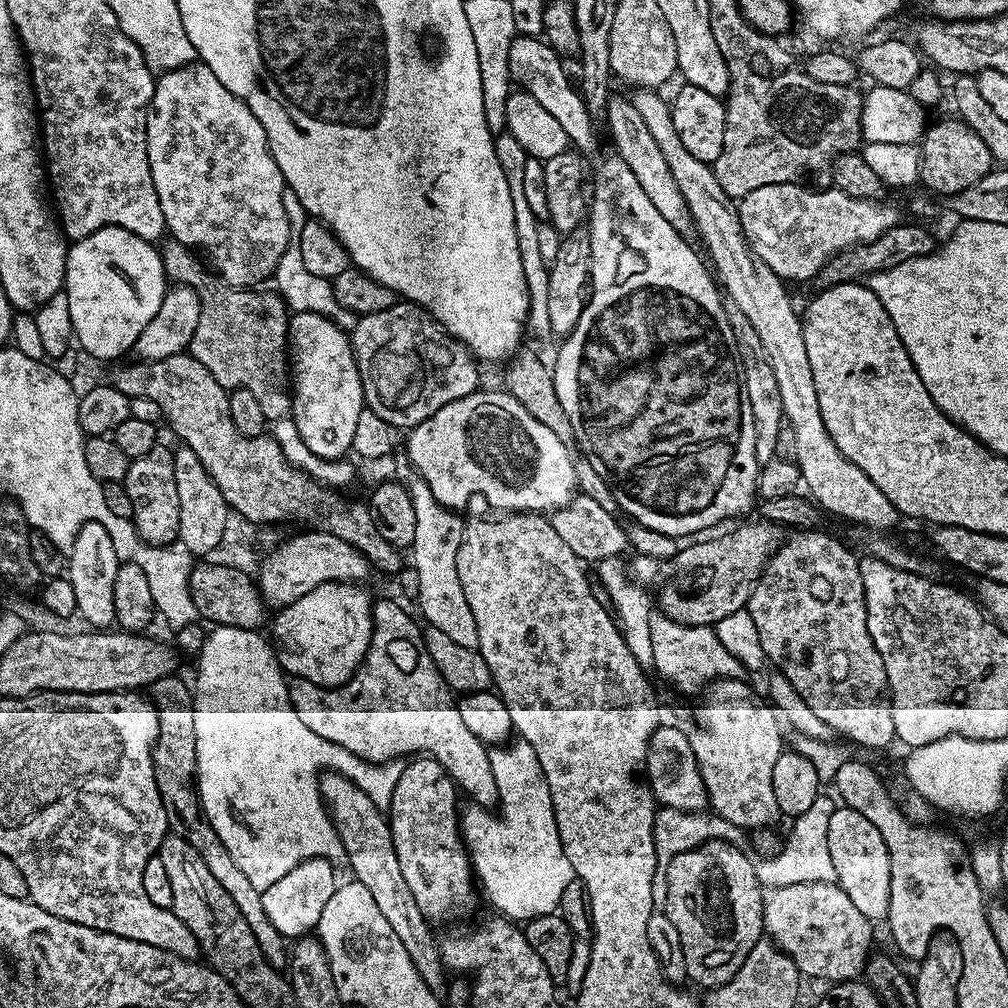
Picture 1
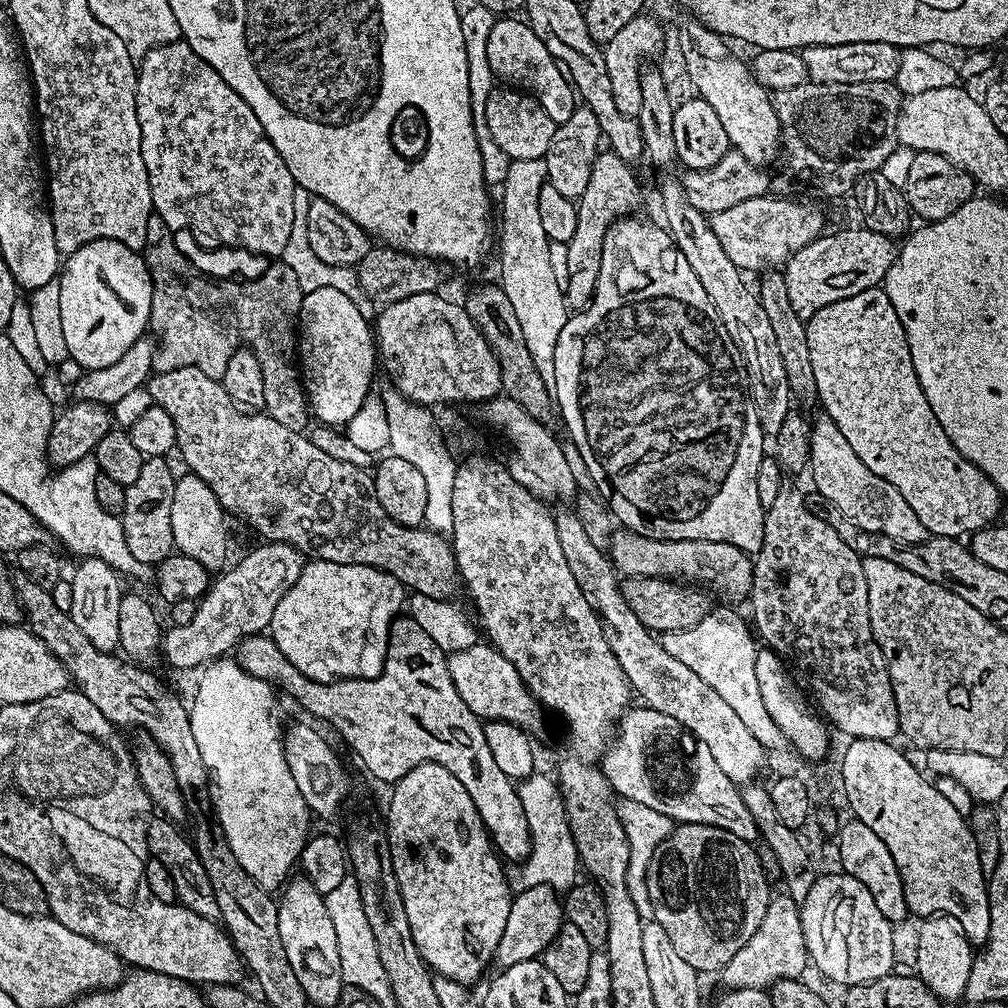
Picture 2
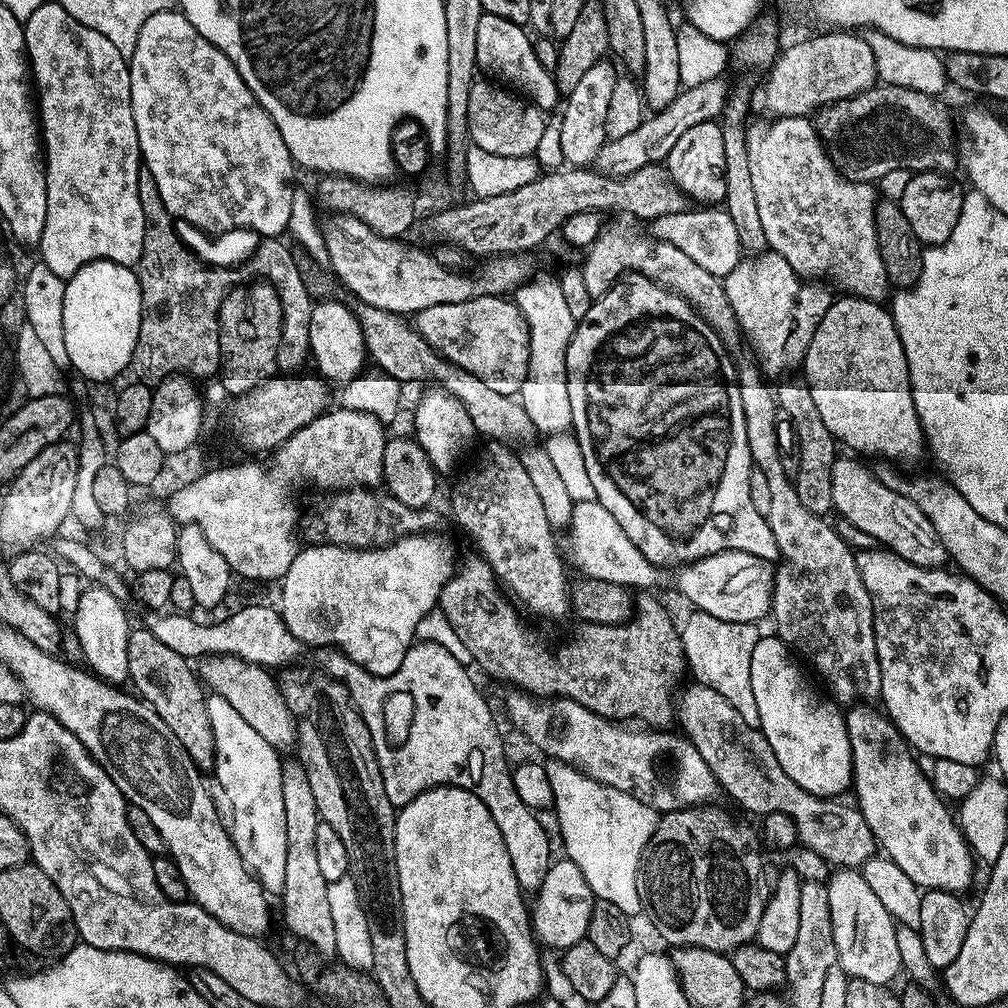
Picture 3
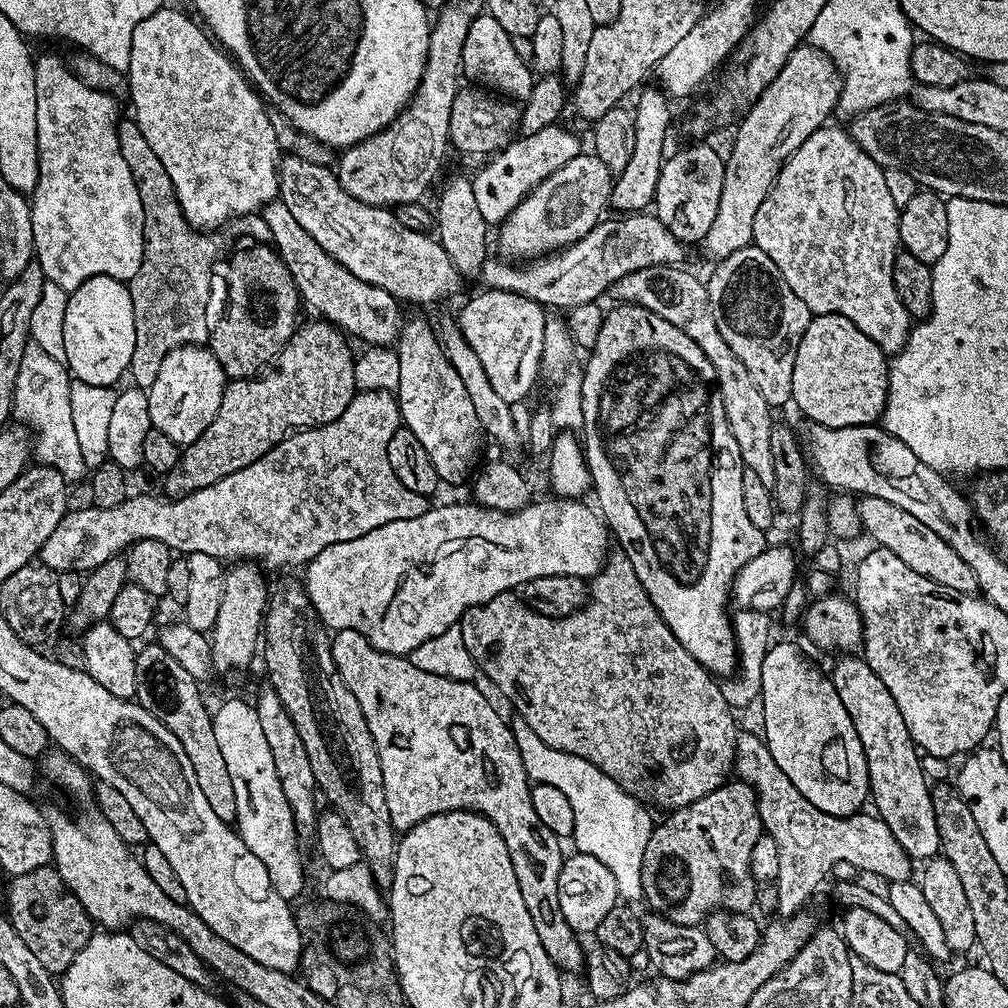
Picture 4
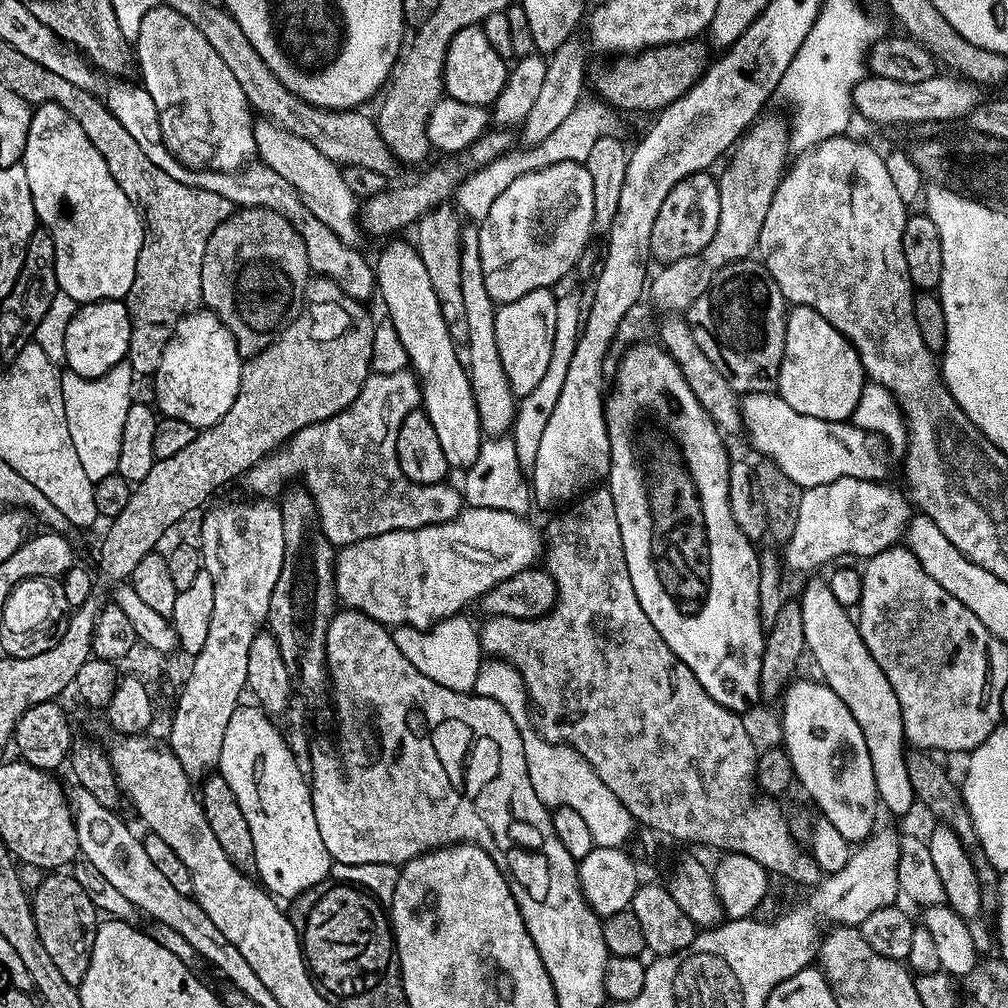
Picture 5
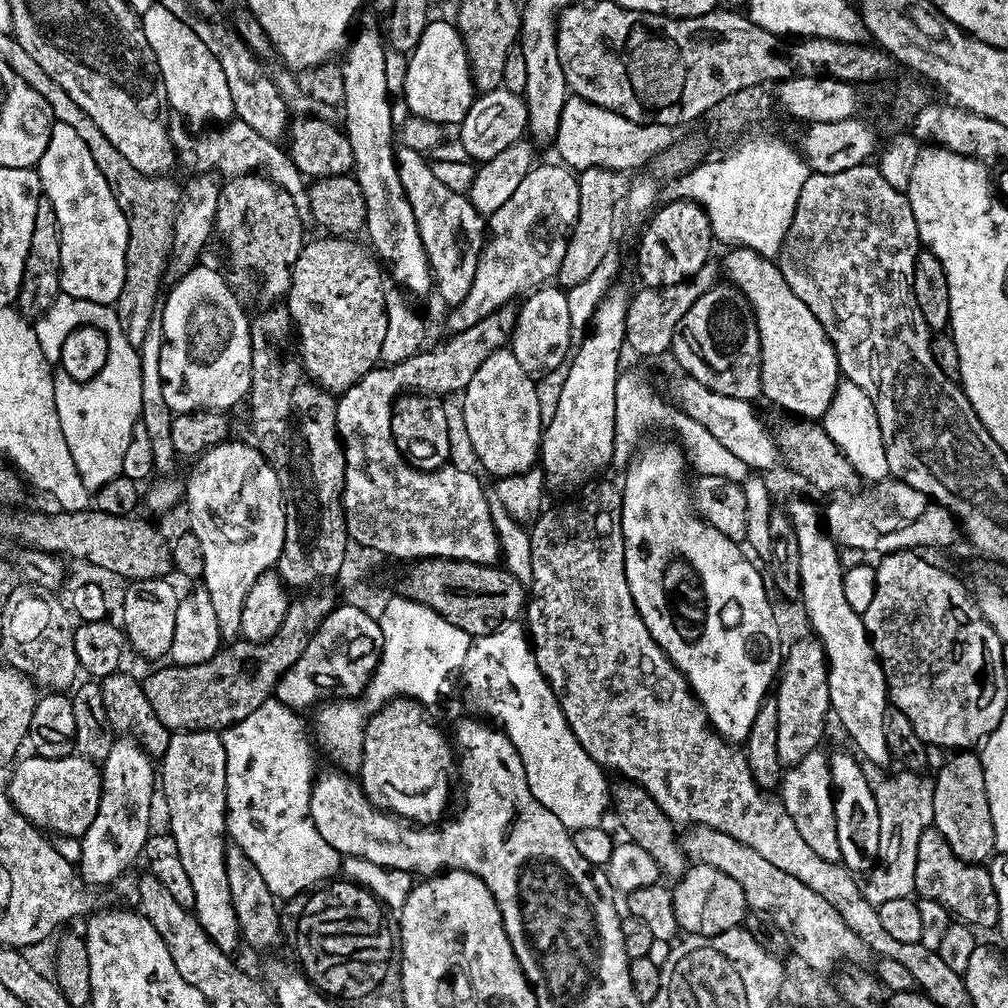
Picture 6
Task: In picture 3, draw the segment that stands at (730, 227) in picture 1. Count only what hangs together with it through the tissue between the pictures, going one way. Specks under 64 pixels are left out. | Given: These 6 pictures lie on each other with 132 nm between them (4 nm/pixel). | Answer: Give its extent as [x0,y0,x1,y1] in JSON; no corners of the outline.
[830,458,948,569]

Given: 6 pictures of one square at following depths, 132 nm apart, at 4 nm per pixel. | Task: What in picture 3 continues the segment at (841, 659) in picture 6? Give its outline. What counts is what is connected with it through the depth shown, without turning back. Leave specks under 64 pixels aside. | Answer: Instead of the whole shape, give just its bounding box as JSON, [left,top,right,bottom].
[844,706,974,894]

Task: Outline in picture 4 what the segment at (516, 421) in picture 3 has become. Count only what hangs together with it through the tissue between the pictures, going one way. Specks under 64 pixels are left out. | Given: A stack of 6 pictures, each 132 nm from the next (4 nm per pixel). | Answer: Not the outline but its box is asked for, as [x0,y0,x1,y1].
[262,198,402,345]

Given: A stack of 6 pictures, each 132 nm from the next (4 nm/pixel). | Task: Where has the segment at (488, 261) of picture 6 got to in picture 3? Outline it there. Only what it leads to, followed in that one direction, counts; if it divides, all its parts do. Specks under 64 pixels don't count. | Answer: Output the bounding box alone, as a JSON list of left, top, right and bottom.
[594,79,730,178]

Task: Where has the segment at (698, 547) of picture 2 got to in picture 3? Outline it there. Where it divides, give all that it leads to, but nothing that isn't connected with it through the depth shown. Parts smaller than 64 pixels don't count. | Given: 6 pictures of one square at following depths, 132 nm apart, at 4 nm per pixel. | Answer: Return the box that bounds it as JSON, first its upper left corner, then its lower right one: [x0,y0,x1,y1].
[566,498,776,624]

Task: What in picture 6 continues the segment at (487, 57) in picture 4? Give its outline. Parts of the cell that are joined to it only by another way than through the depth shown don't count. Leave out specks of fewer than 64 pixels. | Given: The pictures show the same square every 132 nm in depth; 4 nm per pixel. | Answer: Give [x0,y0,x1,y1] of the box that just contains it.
[402,19,478,126]

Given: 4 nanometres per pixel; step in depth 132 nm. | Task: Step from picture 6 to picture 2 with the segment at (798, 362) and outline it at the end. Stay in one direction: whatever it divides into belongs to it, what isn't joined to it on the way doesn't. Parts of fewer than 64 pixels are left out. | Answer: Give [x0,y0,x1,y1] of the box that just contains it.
[804,287,1002,538]

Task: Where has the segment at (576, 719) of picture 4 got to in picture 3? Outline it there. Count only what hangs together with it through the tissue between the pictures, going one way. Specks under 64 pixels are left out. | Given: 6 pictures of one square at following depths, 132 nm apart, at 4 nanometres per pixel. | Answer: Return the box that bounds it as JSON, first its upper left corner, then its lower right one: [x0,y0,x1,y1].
[438,554,686,729]

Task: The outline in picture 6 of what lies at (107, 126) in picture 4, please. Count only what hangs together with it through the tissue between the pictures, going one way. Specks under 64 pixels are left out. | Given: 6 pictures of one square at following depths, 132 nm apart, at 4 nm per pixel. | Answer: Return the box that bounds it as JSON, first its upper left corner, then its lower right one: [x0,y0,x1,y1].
[35,123,128,305]

